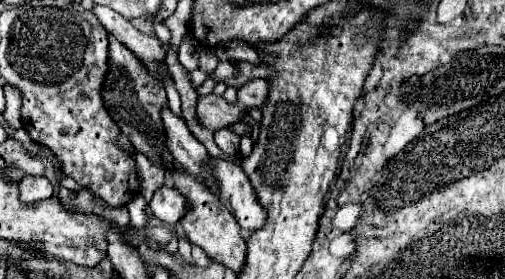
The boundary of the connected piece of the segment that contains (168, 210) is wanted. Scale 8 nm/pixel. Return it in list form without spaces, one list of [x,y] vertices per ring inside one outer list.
[[[161,186],[161,188],[155,190],[155,196],[149,202],[149,208],[153,210],[153,214],[159,220],[175,224],[185,214],[187,204],[185,204],[185,198],[179,192],[175,192],[173,188]]]

